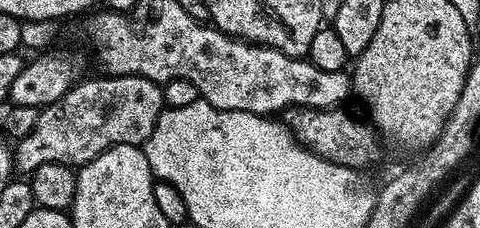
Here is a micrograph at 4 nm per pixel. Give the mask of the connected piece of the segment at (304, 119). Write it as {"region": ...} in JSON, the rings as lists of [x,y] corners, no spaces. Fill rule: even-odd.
{"region":[[[291,106],[285,111],[284,121],[287,128],[294,133],[296,141],[302,143],[306,149],[313,150],[329,162],[346,166],[355,172],[362,172],[365,166],[372,165],[378,158],[380,134],[369,121],[361,122],[344,111],[342,108],[317,110],[307,106]]]}

